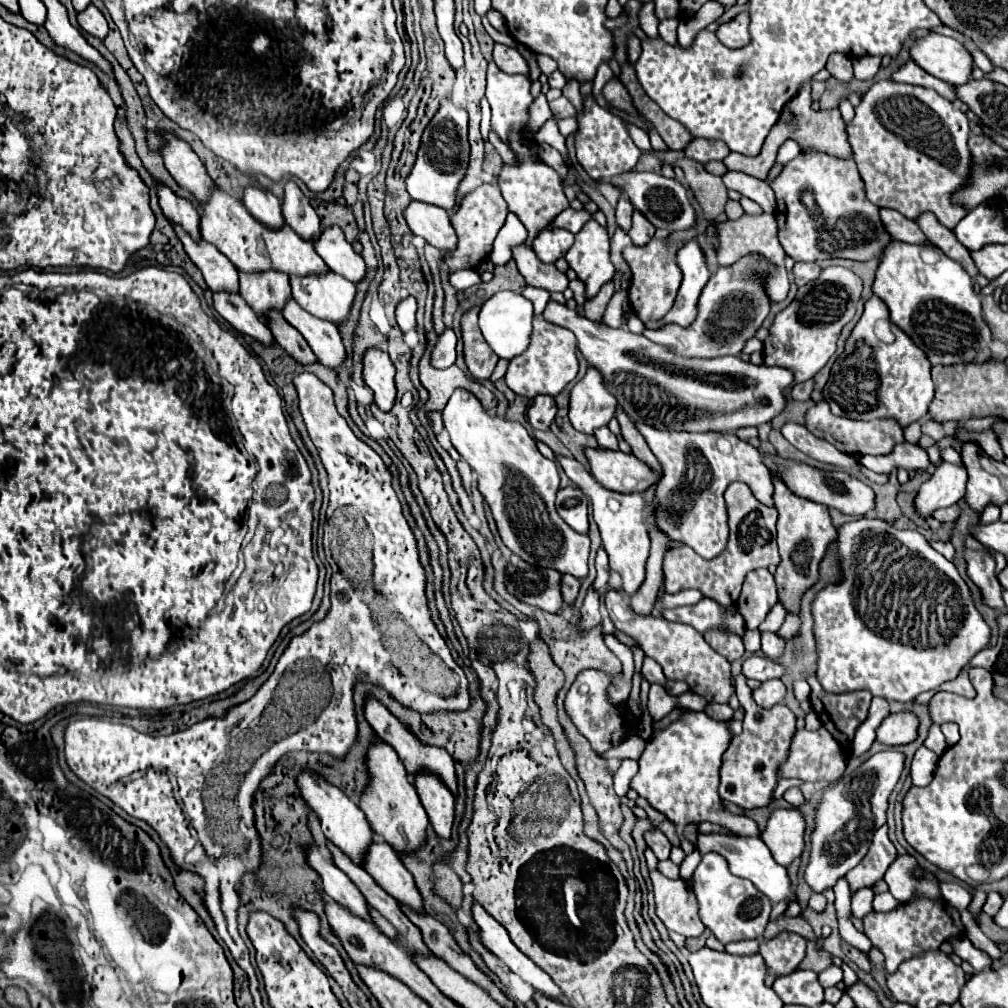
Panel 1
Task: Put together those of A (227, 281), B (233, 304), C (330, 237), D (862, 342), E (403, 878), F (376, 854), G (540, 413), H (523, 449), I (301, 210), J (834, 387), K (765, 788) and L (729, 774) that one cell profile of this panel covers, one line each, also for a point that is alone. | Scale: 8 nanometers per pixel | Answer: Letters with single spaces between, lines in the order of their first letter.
A
B
C
D J
E F
G
H
I
K L

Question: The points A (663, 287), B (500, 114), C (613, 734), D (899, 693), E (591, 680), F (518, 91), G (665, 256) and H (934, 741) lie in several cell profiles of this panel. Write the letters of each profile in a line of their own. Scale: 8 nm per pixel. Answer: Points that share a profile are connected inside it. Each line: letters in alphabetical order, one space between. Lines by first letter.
A G
B F
C E
D
H

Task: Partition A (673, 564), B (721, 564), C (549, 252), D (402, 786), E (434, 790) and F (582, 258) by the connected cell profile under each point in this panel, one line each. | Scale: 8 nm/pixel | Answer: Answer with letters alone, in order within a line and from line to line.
A B
C
D
E
F

